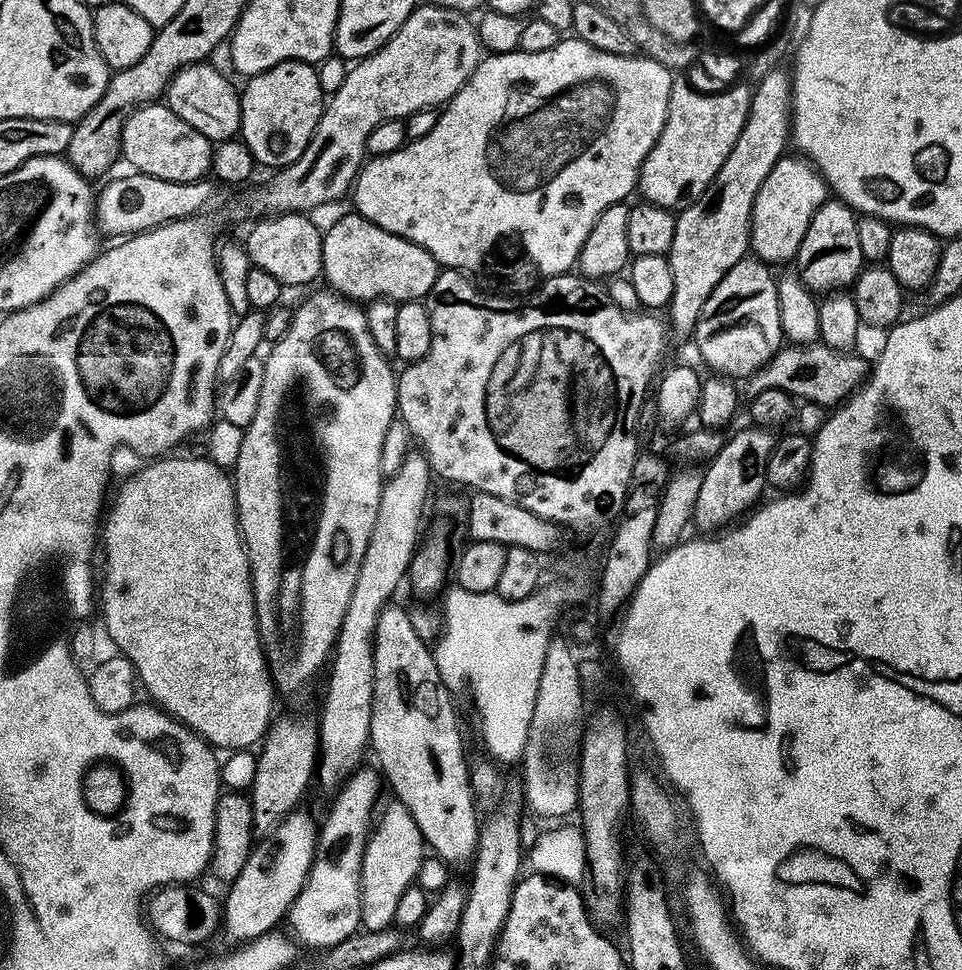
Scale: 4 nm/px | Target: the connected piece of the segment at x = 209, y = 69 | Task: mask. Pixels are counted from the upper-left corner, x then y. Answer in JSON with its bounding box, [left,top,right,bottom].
[166,62,241,144]

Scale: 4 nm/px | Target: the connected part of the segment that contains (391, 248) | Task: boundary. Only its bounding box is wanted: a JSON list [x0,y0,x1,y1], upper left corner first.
[322,214,438,302]

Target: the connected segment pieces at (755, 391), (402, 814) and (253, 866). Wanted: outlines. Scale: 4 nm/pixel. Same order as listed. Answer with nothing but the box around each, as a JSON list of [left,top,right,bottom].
[[746,343,870,408],[360,802,426,930],[222,810,318,946]]

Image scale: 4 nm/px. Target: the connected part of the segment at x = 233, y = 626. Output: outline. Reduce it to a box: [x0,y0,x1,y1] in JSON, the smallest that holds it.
[98,454,274,750]

